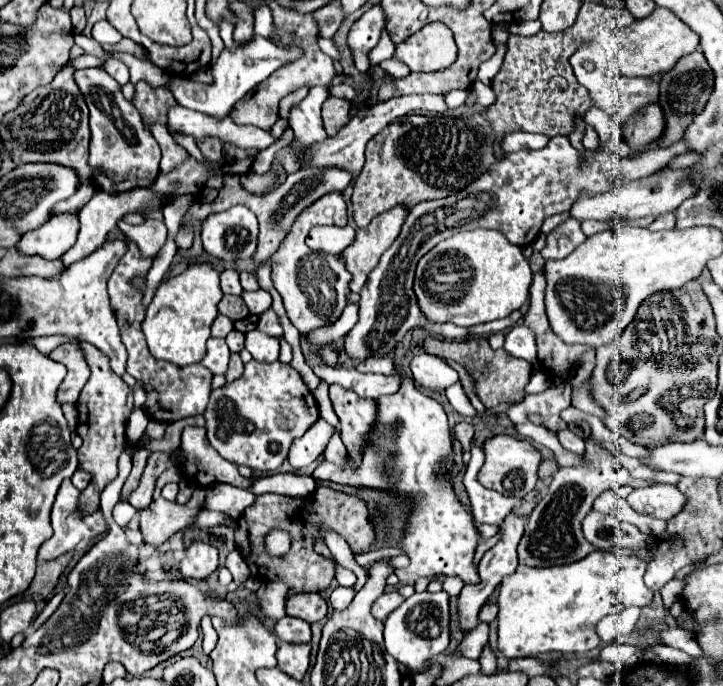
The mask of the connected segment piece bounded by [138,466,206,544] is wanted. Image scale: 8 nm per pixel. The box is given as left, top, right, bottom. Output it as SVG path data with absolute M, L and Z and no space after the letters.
M172 466L160 474L154 488L154 498L148 508L138 510L140 514L140 530L144 534L144 542L148 544L162 544L170 538L170 534L176 534L178 530L184 530L186 526L192 526L198 512L204 508L206 492L202 488L196 488L188 504L180 506L174 502L168 502L160 496L160 490L170 480L180 480L180 468Z

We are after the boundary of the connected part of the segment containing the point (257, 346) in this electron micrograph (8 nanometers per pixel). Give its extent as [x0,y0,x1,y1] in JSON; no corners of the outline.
[246,330,280,362]

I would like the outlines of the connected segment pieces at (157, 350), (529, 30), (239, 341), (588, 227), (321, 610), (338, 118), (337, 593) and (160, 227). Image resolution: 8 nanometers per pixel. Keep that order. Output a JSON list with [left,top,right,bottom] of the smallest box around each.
[[142,264,222,366],[510,20,540,36],[226,330,244,352],[582,220,610,236],[286,592,326,622],[322,96,348,136],[330,586,356,610],[118,218,168,258]]

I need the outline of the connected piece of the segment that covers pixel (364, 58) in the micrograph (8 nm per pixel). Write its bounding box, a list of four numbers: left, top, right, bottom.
[348,6,386,74]

